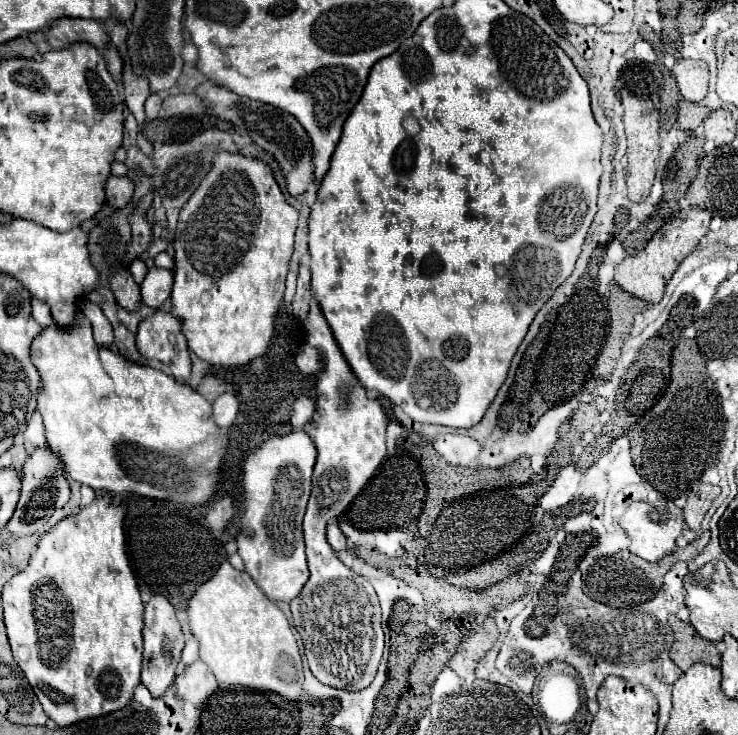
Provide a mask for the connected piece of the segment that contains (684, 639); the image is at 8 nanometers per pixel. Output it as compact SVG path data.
M669 616L669 626L675 632L675 644L671 648L671 660L685 672L689 666L697 662L705 662L709 666L721 666L721 654L715 644L701 638L691 624L681 622L675 616Z

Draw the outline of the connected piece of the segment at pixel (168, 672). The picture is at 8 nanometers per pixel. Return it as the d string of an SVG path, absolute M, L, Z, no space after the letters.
M155 594L147 602L147 606L145 606L145 628L142 630L142 636L143 661L141 682L151 692L153 698L161 698L167 692L167 688L175 682L181 650L183 650L183 644L185 644L185 636L183 636L179 620L177 620L175 608L167 602L165 596Z

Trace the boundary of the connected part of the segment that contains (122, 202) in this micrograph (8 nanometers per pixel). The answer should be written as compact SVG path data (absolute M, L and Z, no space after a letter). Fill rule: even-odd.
M111 176L107 180L107 186L105 186L105 192L107 192L107 202L115 208L125 208L131 200L133 200L133 194L135 194L135 182L131 178L117 178L117 176Z

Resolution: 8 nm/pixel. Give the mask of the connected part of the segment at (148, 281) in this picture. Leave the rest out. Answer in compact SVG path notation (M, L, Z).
M149 268L149 274L141 284L143 302L157 310L171 296L171 288L173 288L173 272L165 268Z

